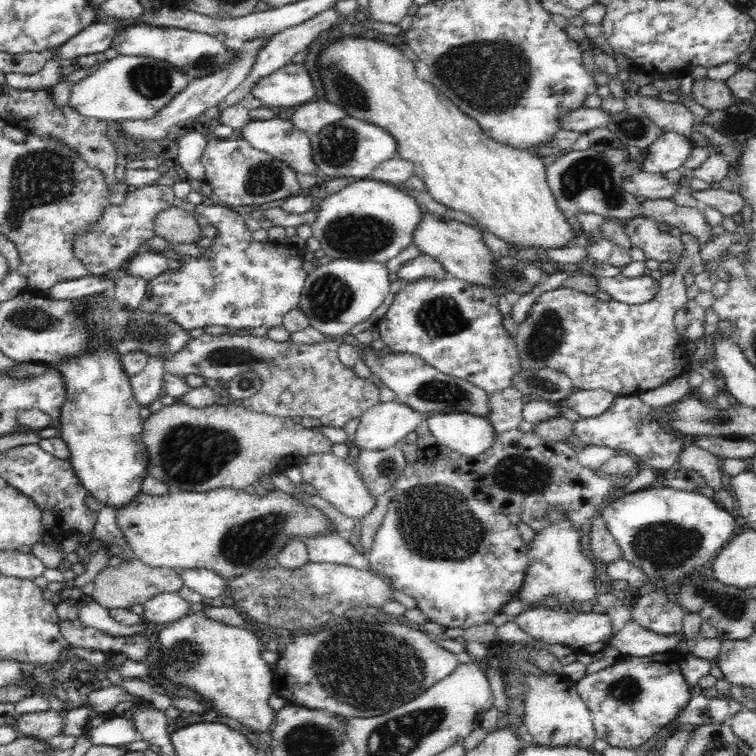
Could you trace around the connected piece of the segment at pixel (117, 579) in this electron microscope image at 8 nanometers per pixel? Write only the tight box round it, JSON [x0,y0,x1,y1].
[89,559,183,608]

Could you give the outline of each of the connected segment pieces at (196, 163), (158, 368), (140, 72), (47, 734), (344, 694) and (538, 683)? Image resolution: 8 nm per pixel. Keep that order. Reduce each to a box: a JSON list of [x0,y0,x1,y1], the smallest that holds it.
[[178,132,207,182],[130,357,164,406],[70,56,191,121],[14,710,64,743],[273,619,458,718],[524,674,596,749]]

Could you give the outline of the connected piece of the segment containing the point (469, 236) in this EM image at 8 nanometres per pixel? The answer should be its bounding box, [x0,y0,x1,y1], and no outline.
[413,210,496,288]

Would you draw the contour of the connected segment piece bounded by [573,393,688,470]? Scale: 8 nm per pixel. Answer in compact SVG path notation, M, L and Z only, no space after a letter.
M638 393L616 395L610 408L600 416L575 422L574 435L586 445L607 446L618 453L628 454L637 459L643 467L669 470L679 461L680 454L688 444L688 439L680 434L663 430L654 419L654 409L646 405L638 395Z

